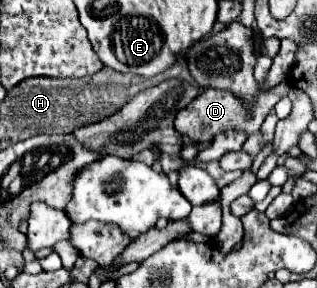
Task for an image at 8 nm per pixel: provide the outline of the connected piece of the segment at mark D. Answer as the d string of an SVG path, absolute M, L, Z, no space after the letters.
M281 82L275 88L261 92L259 98L257 98L257 104L255 104L257 108L253 108L253 112L245 112L243 106L241 106L241 102L231 92L227 92L227 90L215 90L215 88L205 88L197 98L193 98L189 102L189 106L185 106L177 114L175 128L177 128L177 132L189 136L197 144L209 144L209 142L213 142L213 138L217 134L227 132L227 130L241 130L245 134L255 134L255 132L259 132L259 128L261 128L265 116L269 114L269 110L279 102L281 96L285 96L289 92L289 88L291 88L289 82Z

